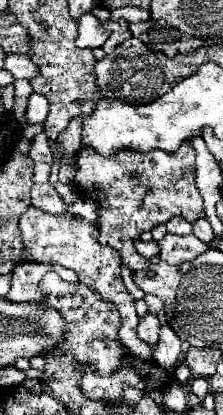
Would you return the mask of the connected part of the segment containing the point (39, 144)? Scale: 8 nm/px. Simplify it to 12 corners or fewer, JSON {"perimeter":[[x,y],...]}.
{"perimeter":[[45,133],[35,135],[29,157],[53,165],[53,153]]}

